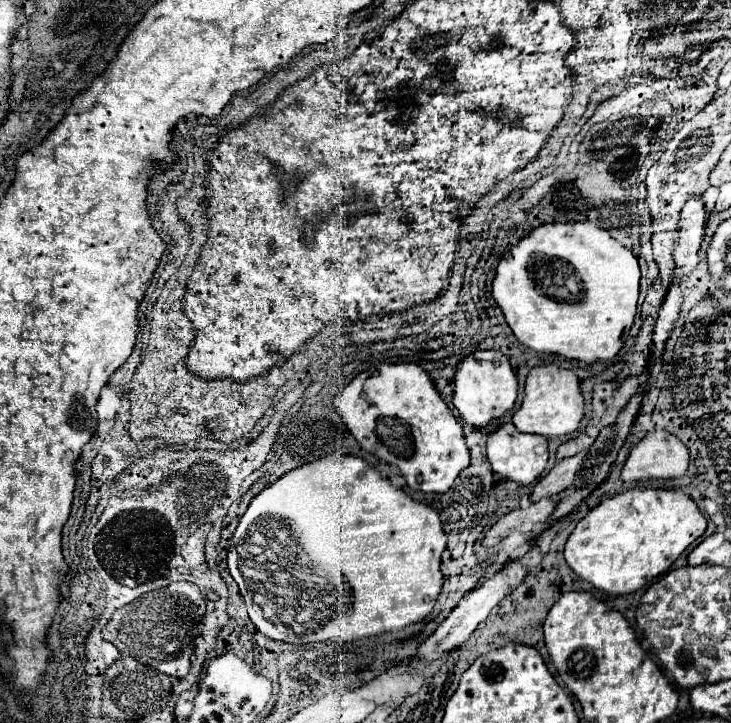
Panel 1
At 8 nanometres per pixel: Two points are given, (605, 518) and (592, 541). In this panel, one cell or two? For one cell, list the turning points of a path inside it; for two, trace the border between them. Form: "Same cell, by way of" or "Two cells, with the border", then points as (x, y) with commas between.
Same cell, by way of (603, 531)

